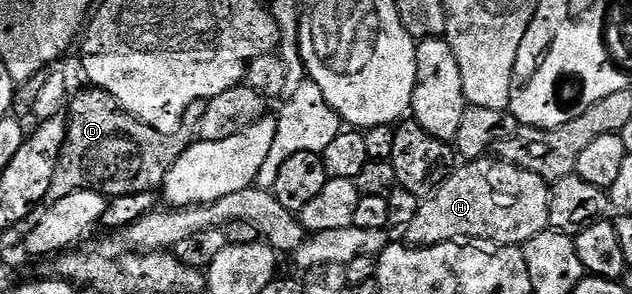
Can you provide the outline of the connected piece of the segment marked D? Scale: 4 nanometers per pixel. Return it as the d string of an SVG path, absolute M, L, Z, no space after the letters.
M87 88L71 99L66 110L68 135L50 184L48 198L52 202L70 196L76 190L97 190L109 199L125 197L128 194L159 191L164 177L178 160L182 151L187 150L190 138L184 132L163 134L142 124L128 114L110 96L110 92Z

